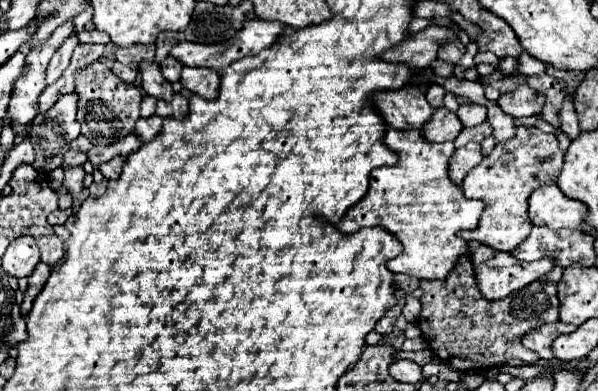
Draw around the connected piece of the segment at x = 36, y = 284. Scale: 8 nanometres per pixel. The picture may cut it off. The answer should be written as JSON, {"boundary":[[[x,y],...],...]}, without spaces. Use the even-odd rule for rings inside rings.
{"boundary":[[[39,263],[37,265],[37,271],[33,271],[33,275],[29,277],[29,287],[25,291],[25,297],[23,297],[23,305],[21,305],[21,313],[27,317],[29,311],[31,311],[31,305],[35,301],[35,297],[41,293],[45,281],[49,279],[51,275],[51,267],[45,265],[45,263]]]}

